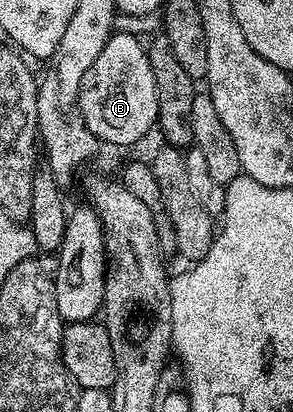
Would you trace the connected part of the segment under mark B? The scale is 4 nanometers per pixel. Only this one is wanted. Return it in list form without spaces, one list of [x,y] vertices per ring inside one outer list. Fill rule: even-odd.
[[[122,29],[112,34],[97,61],[89,65],[89,73],[85,73],[79,108],[87,128],[104,144],[127,147],[153,131],[159,118],[157,85],[153,81],[153,69],[149,69],[147,48],[142,42],[139,44],[137,36]]]

